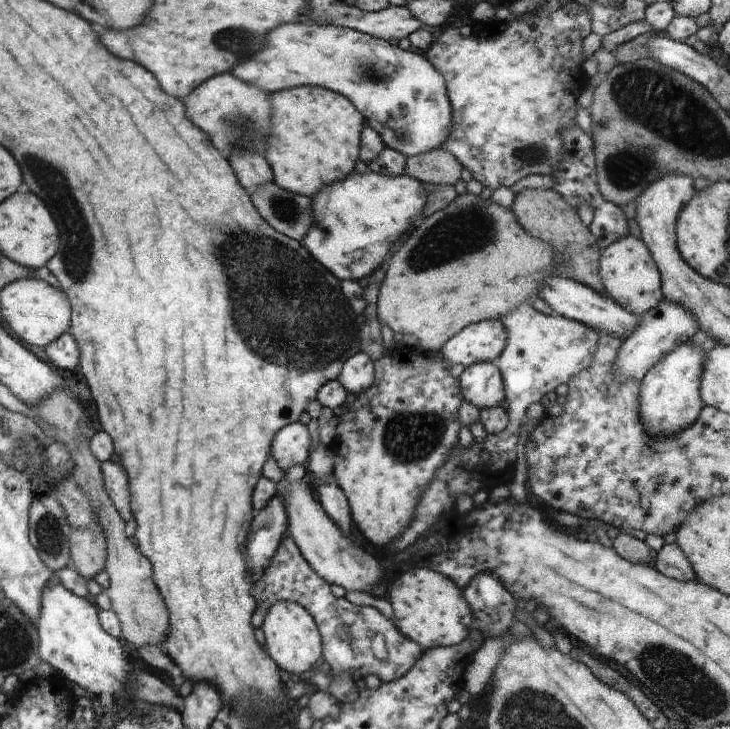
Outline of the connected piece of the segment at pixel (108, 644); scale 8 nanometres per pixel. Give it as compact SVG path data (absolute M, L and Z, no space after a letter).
M55 576L42 600L42 612L34 624L40 634L39 658L91 696L126 696L130 674L124 668L126 656L122 644L101 625L100 610L91 598L69 592Z

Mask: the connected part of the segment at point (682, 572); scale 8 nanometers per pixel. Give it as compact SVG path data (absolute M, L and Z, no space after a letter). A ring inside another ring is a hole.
M664 544L651 564L657 572L671 580L691 582L697 579L692 564L676 544Z

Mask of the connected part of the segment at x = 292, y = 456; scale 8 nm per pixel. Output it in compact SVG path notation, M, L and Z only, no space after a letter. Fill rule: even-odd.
M299 421L283 427L273 439L271 455L286 473L291 467L303 464L309 458L311 436L306 425Z

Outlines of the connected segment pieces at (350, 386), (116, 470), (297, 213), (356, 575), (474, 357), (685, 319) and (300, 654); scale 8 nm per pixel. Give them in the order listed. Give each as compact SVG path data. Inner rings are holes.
M358 352L344 364L339 380L351 398L370 388L374 384L374 376L374 361L365 353Z
M108 460L101 464L103 486L120 517L128 522L133 519L132 496L128 492L128 476L120 464Z
M273 180L249 193L259 216L278 233L302 241L313 224L311 198L277 186Z
M284 476L276 484L276 494L279 495L285 507L288 536L318 576L330 585L339 585L346 591L359 590L370 593L384 577L383 565L379 566L375 558L362 550L352 538L348 539L341 534L319 504L310 479L291 482Z
M486 320L470 324L460 330L455 336L452 336L442 346L442 356L451 365L462 364L464 367L470 367L472 364L485 361L495 362L506 345L507 335L505 330L506 328L504 328L500 320Z
M664 298L655 308L640 317L638 327L620 346L613 367L615 379L635 379L641 382L666 354L675 350L680 344L688 343L699 330L699 325L690 310Z
M277 601L271 605L263 616L259 631L266 637L264 650L270 659L290 675L300 675L311 670L322 653L322 638L313 617L296 602Z

